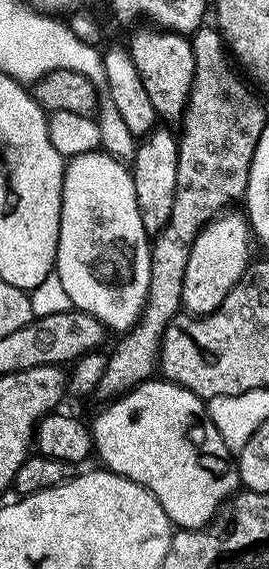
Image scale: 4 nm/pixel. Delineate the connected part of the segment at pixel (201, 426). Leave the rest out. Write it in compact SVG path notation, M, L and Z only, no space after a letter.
M151 379L103 405L106 406L92 420L96 457L111 473L140 483L152 494L164 507L171 526L200 529L234 496L240 485L236 457L220 439L220 431L216 431L203 398L172 381Z

